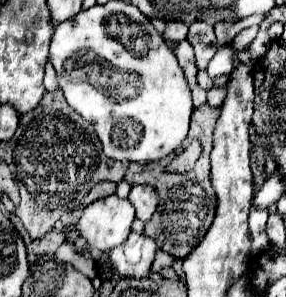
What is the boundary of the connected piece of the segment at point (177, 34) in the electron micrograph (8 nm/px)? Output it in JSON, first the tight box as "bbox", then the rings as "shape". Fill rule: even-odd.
{"bbox":[164,21,188,41],"shape":[[[168,21],[164,37],[168,41],[184,41],[188,33],[188,25],[182,25],[182,21]]]}

